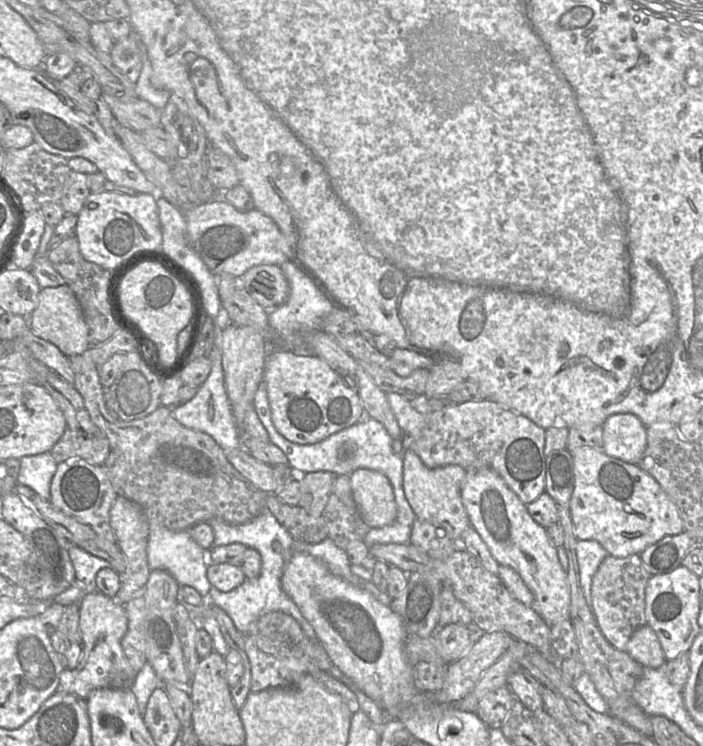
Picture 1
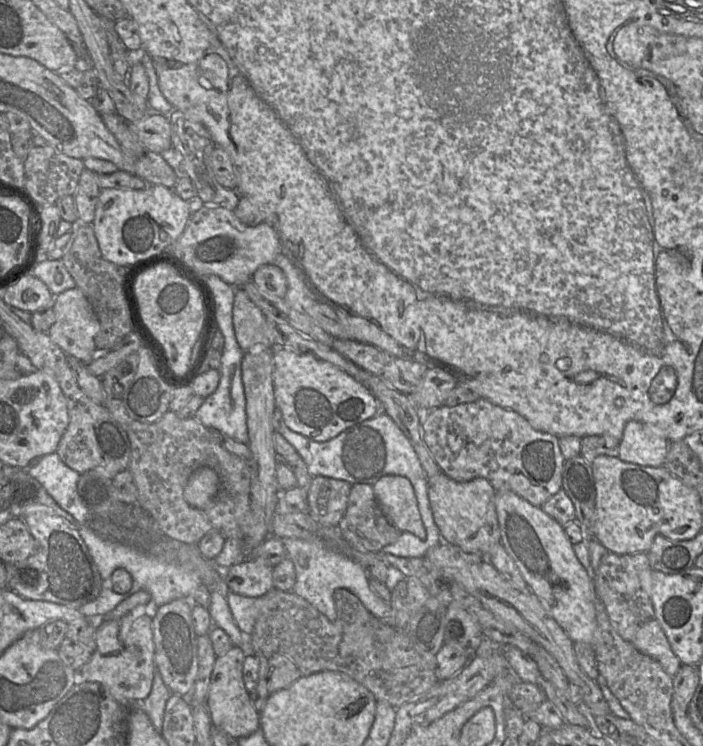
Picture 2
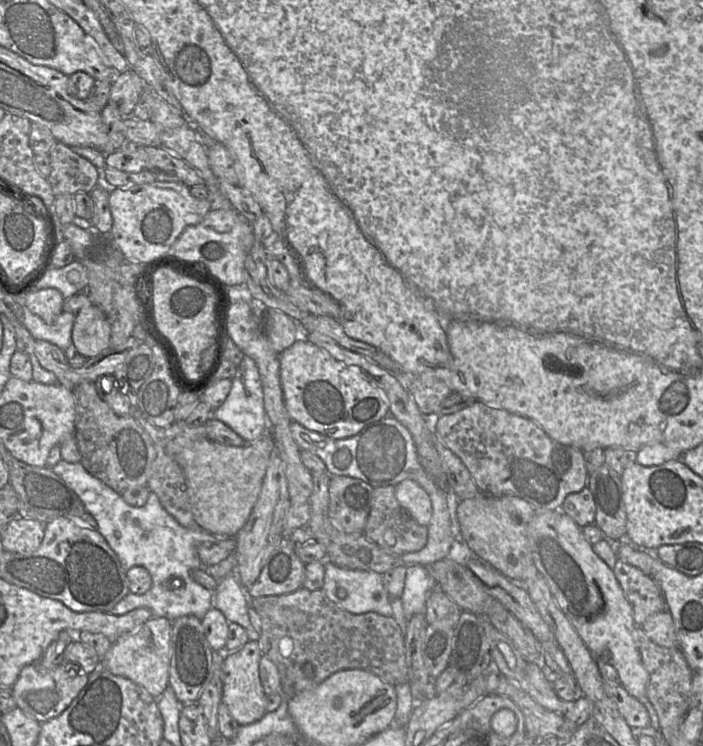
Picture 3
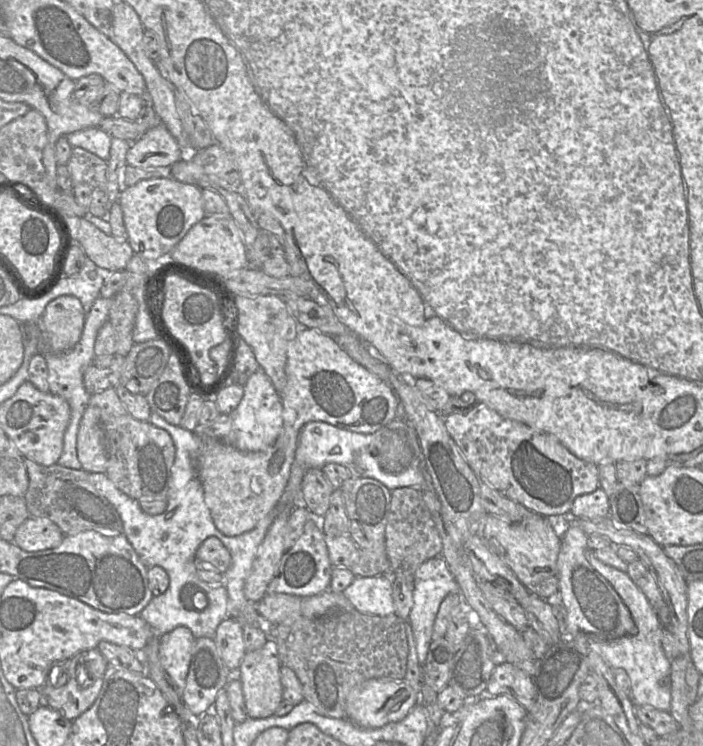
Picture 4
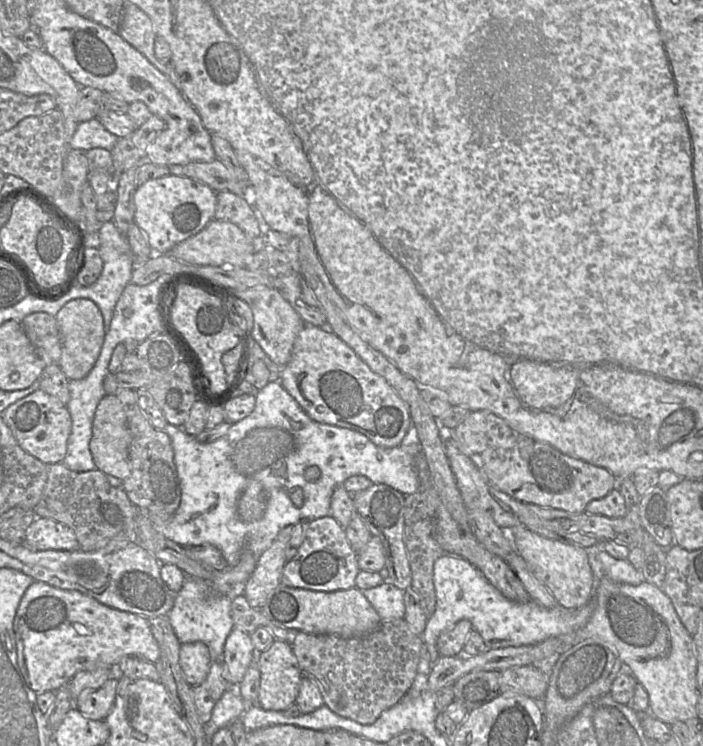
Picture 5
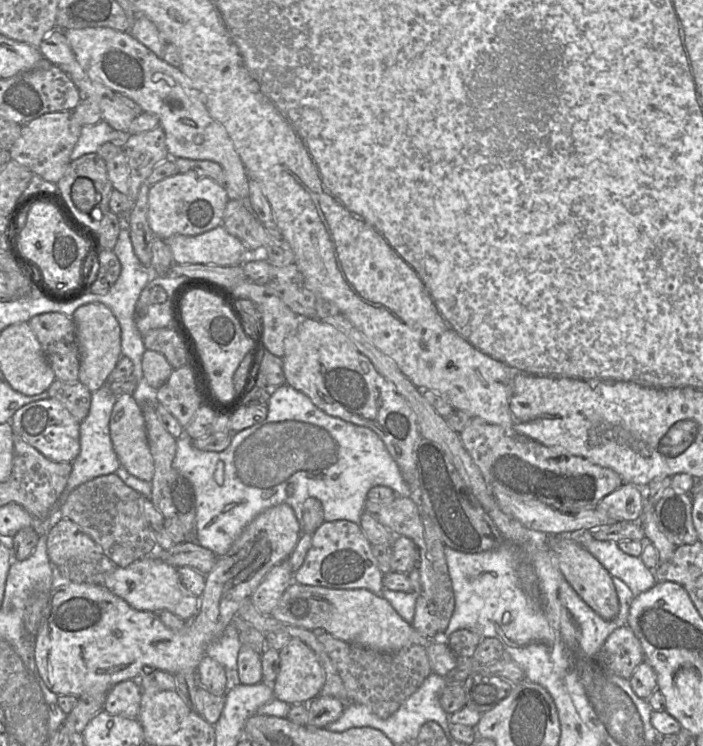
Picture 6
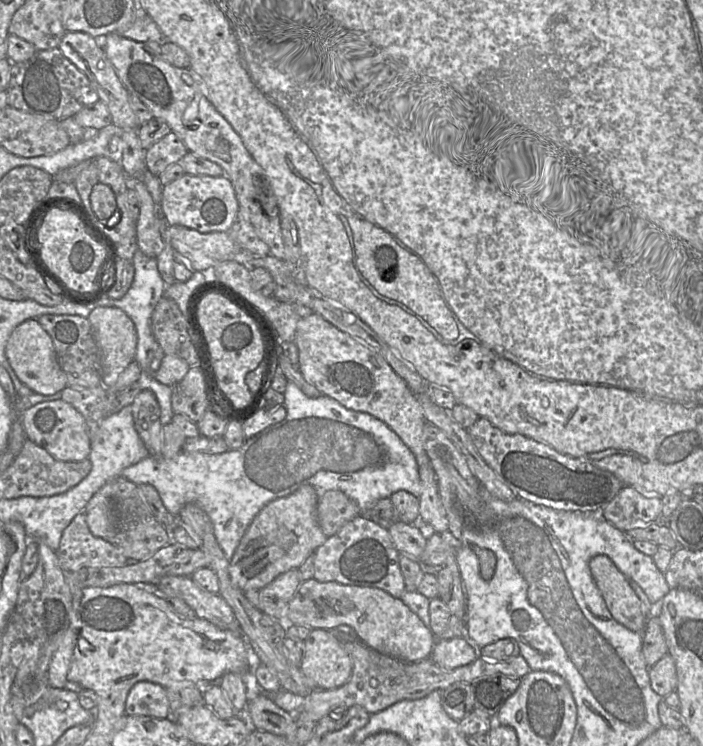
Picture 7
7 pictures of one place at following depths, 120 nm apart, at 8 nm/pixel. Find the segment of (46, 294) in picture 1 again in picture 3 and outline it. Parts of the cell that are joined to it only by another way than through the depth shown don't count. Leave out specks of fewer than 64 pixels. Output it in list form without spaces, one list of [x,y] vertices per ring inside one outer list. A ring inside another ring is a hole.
[[[93,303],[81,307],[75,314],[71,345],[73,350],[91,358],[109,347],[110,324],[104,313]]]

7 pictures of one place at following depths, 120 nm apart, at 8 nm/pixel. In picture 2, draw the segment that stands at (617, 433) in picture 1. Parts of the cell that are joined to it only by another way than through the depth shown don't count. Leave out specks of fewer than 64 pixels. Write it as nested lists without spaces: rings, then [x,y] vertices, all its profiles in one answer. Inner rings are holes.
[[[631,420],[625,424],[619,440],[618,458],[651,467],[662,467],[670,440],[651,424]]]

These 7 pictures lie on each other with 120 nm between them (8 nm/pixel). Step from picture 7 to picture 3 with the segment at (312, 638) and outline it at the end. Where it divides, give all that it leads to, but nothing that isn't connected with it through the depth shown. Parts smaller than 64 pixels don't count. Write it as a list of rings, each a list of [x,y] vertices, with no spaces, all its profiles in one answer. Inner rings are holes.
[[[249,641],[241,649],[229,652],[222,663],[222,703],[240,726],[260,720],[266,714],[266,693],[259,677],[262,652],[257,641]]]

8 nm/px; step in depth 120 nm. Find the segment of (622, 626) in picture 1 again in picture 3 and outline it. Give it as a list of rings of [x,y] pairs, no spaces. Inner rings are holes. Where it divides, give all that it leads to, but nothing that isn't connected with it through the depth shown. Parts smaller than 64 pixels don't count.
[[[618,559],[612,570],[632,606],[637,626],[641,627],[649,616],[666,610],[659,586],[639,568]]]

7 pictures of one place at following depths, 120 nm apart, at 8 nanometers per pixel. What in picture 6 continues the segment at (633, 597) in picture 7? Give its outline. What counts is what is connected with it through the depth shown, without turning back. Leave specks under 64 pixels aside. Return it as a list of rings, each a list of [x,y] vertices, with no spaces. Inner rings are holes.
[[[551,537],[549,546],[555,554],[558,566],[578,596],[602,618],[614,619],[619,612],[619,600],[612,576],[585,548],[566,537]]]

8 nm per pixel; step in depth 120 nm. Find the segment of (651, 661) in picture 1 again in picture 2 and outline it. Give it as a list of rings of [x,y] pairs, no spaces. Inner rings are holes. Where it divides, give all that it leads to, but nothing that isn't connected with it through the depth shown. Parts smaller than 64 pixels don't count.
[[[654,618],[639,627],[631,642],[640,652],[657,660],[672,677],[682,665],[672,651],[661,625]]]

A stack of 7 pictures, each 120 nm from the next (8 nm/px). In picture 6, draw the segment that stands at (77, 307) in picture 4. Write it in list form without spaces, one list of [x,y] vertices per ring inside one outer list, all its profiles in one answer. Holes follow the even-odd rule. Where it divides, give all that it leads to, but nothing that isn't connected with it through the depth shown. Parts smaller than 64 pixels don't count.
[[[87,303],[72,315],[79,350],[78,382],[91,392],[105,385],[110,373],[122,356],[121,329],[113,312],[101,303]]]

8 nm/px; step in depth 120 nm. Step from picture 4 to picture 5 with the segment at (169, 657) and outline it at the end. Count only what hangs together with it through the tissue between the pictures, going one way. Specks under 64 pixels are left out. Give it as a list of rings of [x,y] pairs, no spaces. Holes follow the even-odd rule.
[[[203,642],[183,643],[179,652],[179,663],[187,683],[200,685],[207,677],[214,659],[209,648]]]

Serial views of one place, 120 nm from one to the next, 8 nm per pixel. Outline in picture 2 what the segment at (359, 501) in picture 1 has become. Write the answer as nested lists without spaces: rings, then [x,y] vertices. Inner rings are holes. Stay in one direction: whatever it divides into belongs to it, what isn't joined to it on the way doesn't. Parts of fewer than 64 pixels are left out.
[[[387,475],[381,477],[372,487],[375,498],[389,522],[400,532],[415,534],[424,540],[426,532],[422,524],[417,499],[411,482],[402,476]]]

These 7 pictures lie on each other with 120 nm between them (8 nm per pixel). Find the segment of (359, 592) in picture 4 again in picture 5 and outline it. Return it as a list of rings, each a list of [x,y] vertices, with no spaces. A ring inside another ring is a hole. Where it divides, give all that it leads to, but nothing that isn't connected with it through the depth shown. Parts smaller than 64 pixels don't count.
[[[385,581],[379,586],[361,591],[383,621],[404,618],[404,591],[394,584]]]

